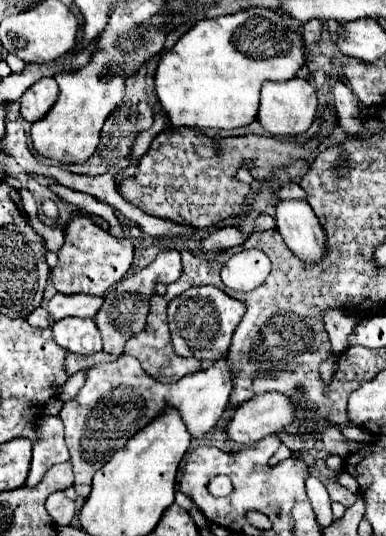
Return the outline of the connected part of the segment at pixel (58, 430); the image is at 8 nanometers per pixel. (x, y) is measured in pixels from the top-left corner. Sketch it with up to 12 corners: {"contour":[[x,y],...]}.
{"contour":[[44,416],[36,428],[26,486],[36,486],[50,466],[70,458],[64,424]]}

